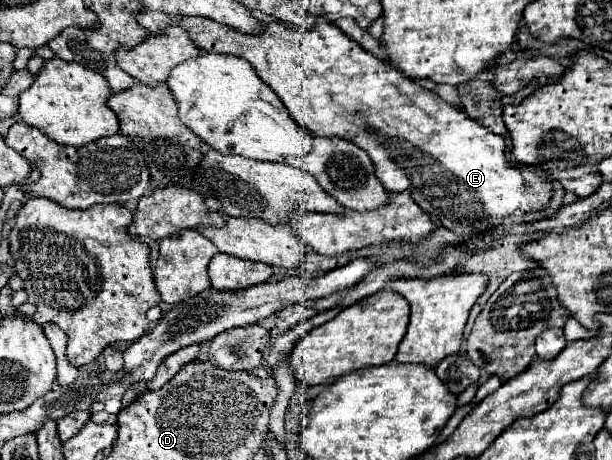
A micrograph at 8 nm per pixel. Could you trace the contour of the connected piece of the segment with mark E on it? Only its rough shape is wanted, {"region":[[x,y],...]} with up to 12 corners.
{"region":[[316,16],[244,34],[300,126],[464,238],[540,210],[502,136]]}

